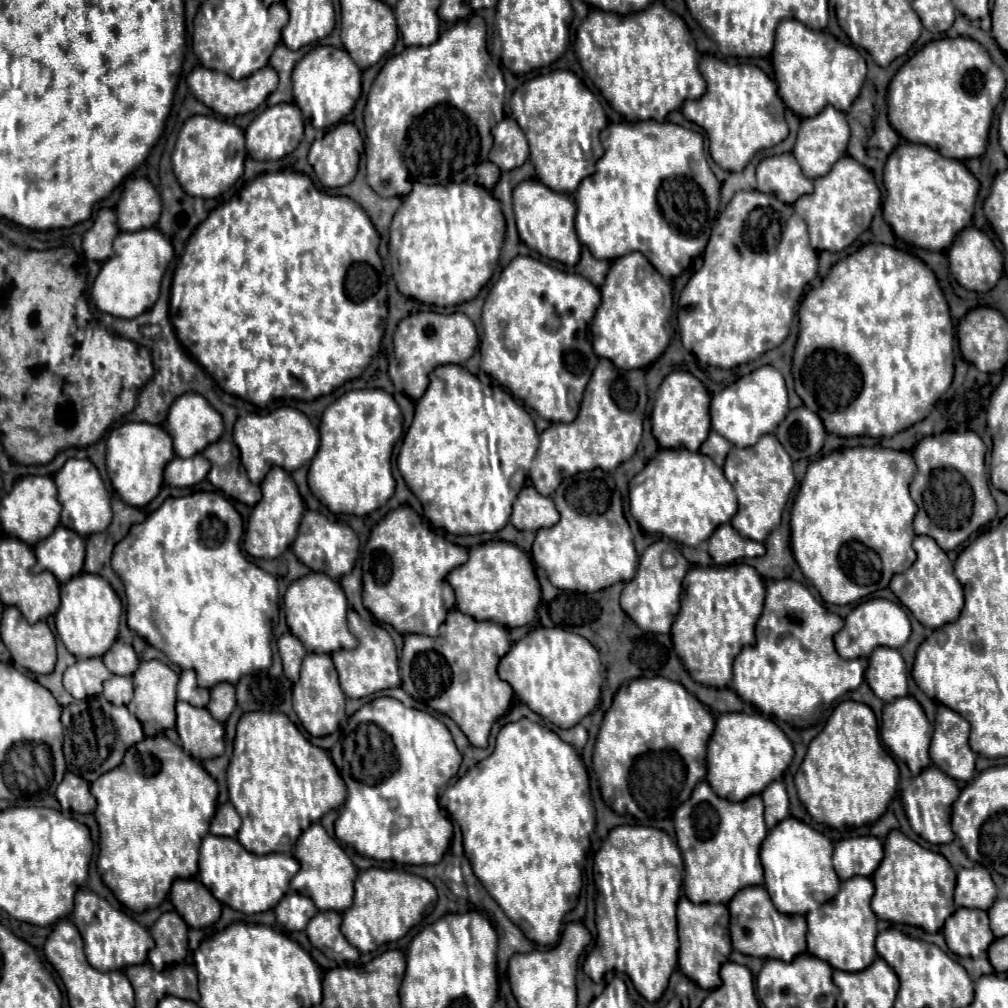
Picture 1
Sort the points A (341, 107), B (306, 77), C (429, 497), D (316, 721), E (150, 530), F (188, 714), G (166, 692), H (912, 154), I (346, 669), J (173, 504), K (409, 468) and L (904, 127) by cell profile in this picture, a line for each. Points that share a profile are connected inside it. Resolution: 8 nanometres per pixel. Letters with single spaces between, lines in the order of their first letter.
A B
C K
D
E J
F
G
H
I
L

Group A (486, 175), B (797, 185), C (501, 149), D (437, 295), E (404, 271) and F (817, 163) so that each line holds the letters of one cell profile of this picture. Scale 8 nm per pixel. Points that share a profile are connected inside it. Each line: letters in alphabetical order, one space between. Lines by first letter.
A
B
C
D E
F

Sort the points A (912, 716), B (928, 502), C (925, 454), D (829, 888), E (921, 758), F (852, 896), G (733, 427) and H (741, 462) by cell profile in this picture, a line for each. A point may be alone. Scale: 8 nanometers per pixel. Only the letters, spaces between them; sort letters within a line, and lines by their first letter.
A E
B C
D
F
G
H

